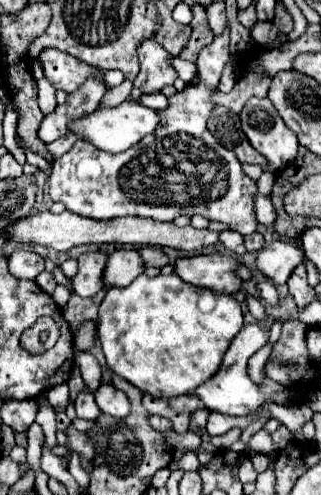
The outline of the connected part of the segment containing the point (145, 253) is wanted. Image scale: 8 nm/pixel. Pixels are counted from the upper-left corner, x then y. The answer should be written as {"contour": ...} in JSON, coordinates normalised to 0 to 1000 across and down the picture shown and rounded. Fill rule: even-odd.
{"contour":[[[445,499],[445,503],[433,503],[433,515],[445,519],[445,531],[452,531],[458,539],[508,539],[508,535],[526,531],[520,515],[514,515],[508,507],[495,507],[495,503]]]}

